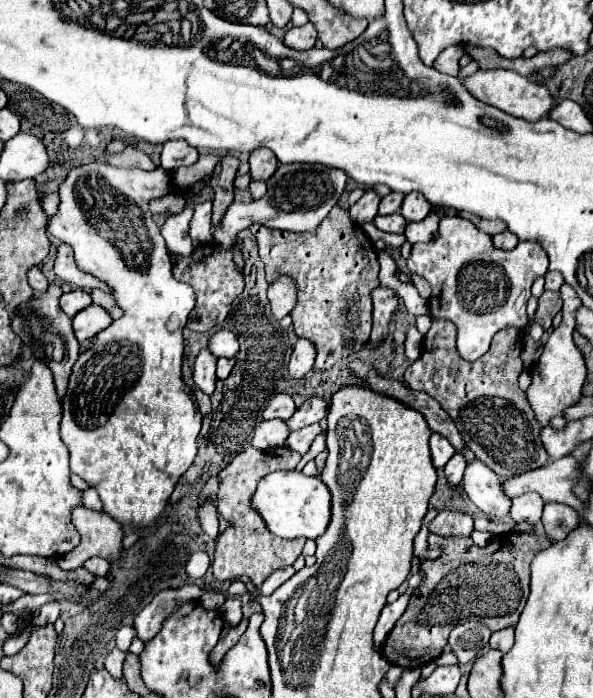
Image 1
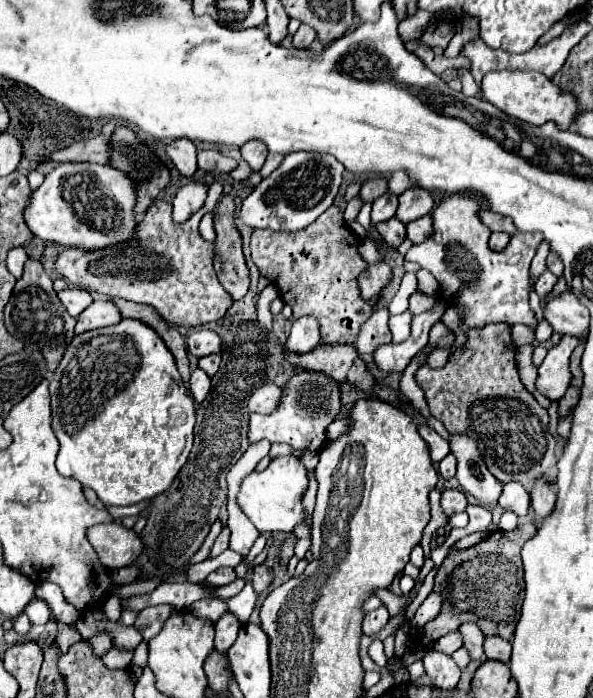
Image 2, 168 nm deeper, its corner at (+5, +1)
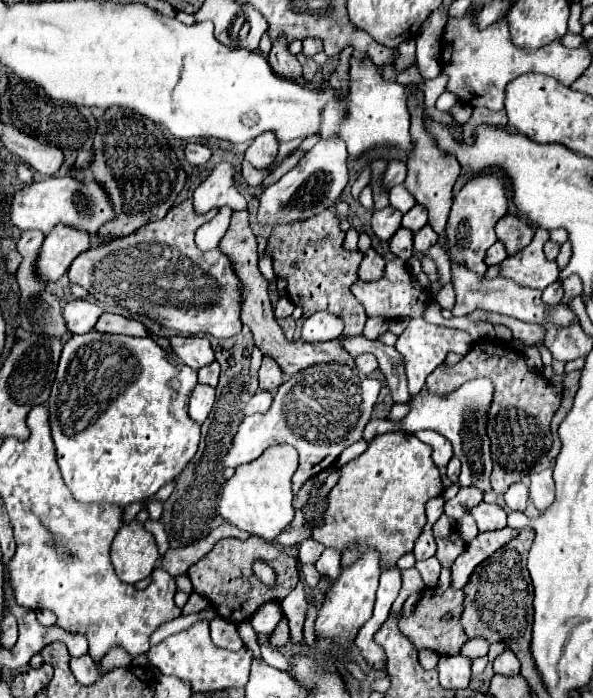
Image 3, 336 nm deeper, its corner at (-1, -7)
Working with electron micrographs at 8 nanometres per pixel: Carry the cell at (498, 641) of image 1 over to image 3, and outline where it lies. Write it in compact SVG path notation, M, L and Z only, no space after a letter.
M510 649L500 653L494 659L494 673L500 673L500 675L518 675L520 673L520 661L518 661L518 657Z

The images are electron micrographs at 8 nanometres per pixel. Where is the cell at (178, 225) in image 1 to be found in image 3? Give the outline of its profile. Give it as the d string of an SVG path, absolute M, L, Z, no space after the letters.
M222 161L214 171L200 183L194 191L194 209L196 213L208 213L214 207L232 207L234 211L246 209L246 199L234 187L234 165Z

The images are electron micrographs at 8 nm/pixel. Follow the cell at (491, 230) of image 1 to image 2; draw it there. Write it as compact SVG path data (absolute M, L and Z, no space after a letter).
M480 211L480 219L482 219L482 223L490 229L490 231L506 231L506 233L510 233L510 235L514 235L516 233L516 229L514 229L514 223L510 221L510 217L502 217L502 215L498 215L498 213L492 213L492 211Z

